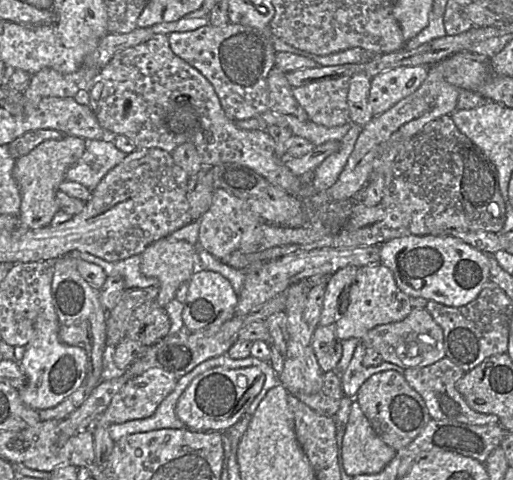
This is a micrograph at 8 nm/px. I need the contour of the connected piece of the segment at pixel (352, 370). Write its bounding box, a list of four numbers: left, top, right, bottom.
[341,343,403,400]

